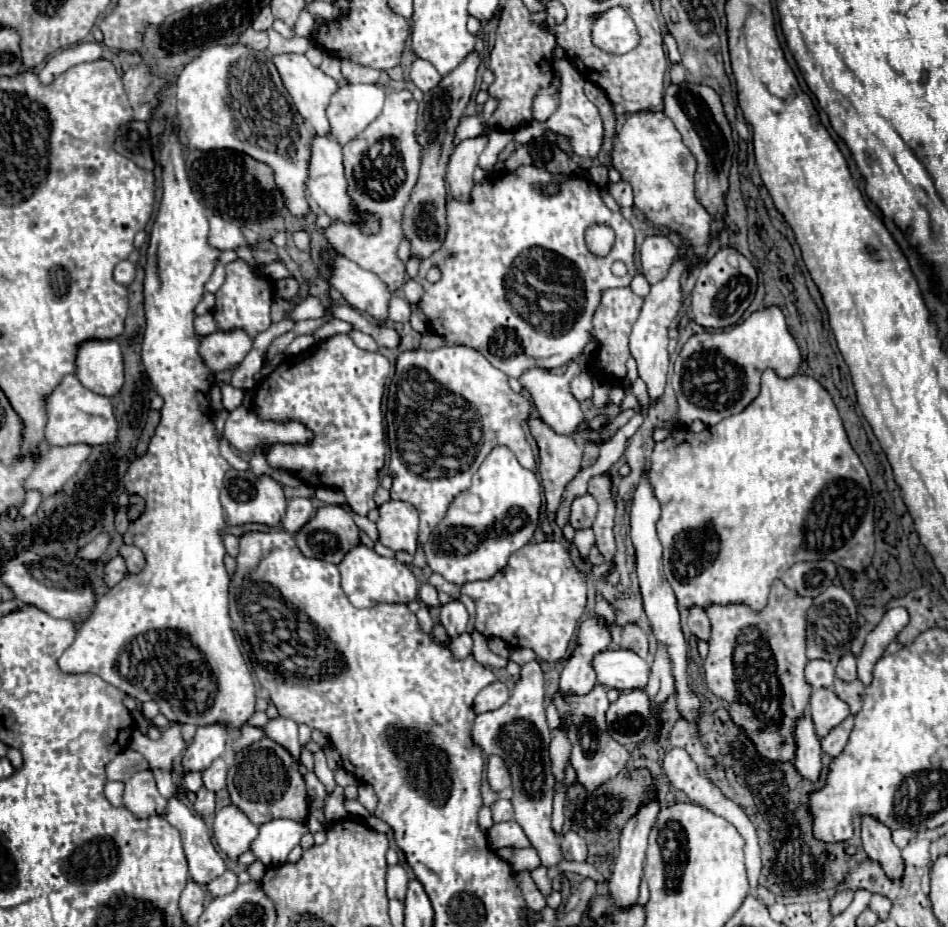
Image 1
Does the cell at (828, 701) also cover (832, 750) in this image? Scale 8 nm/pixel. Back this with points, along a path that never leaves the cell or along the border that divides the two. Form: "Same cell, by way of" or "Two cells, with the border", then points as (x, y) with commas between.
Two cells, with the border (821, 739), (829, 734), (835, 726), (841, 724), (845, 718), (852, 715)

